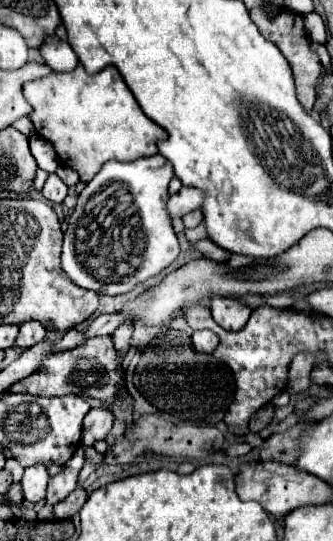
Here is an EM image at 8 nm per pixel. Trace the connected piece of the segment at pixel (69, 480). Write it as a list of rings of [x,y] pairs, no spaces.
[[[84,447],[76,449],[74,457],[70,457],[70,461],[64,465],[64,469],[58,475],[50,477],[48,495],[45,498],[45,509],[49,510],[56,503],[64,501],[78,487],[78,475],[80,475],[82,467],[84,467]]]

